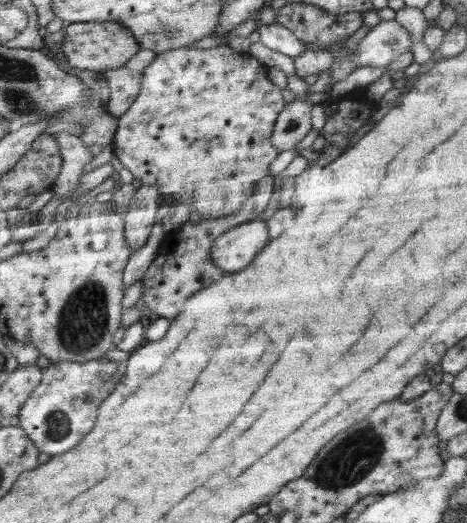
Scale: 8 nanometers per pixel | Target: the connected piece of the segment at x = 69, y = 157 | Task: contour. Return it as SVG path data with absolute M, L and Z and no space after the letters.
M59 131L56 142L62 157L62 168L51 189L57 199L64 201L71 198L72 193L79 187L81 171L94 155L80 137L70 135L67 131Z

